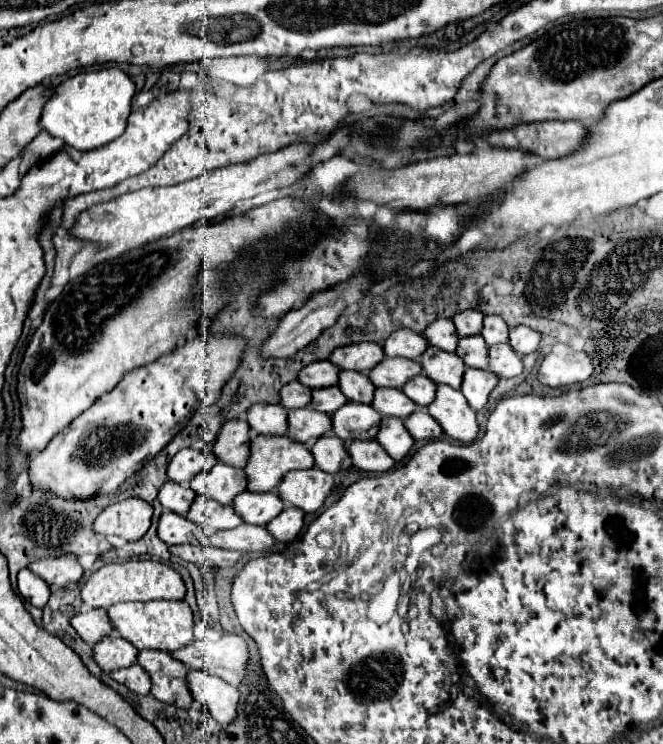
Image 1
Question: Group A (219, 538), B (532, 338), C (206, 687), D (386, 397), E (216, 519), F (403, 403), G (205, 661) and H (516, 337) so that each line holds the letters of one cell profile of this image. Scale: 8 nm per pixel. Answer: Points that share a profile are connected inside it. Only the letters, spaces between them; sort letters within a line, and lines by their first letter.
A
B H
C
D F
E
G

